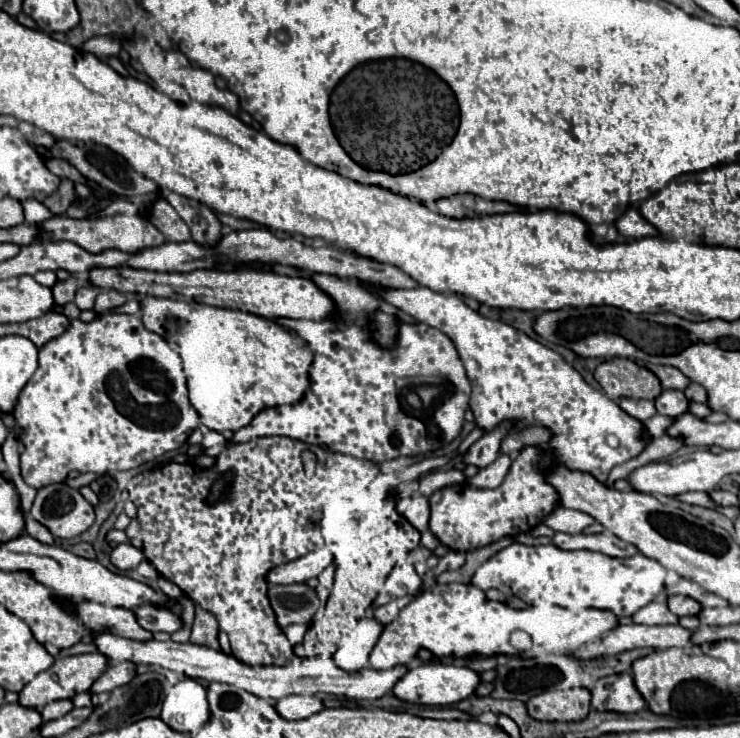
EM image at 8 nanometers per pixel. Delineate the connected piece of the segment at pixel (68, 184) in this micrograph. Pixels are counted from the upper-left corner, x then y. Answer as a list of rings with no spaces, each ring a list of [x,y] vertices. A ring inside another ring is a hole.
[[[63,179],[61,185],[59,185],[59,189],[57,189],[53,195],[49,195],[49,197],[43,201],[43,205],[45,205],[53,215],[63,215],[73,201],[75,201],[73,181]]]

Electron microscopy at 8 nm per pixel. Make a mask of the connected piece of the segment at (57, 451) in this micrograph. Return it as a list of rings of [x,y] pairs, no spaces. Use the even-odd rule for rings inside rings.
[[[112,312],[97,315],[97,319],[93,319],[91,323],[83,323],[81,319],[73,319],[69,329],[63,335],[55,337],[53,341],[49,341],[47,345],[43,345],[39,349],[39,367],[33,373],[31,381],[23,387],[23,391],[19,395],[19,403],[13,411],[13,417],[17,421],[17,435],[25,445],[25,451],[21,455],[21,475],[23,475],[25,483],[35,487],[35,489],[65,481],[69,471],[113,473],[113,471],[121,471],[121,469],[135,469],[144,463],[159,459],[167,451],[175,451],[175,449],[183,447],[187,443],[189,435],[193,433],[193,429],[199,425],[199,415],[187,399],[183,367],[181,367],[181,359],[175,353],[175,349],[161,335],[147,331],[145,325],[141,323],[141,315],[115,315]]]

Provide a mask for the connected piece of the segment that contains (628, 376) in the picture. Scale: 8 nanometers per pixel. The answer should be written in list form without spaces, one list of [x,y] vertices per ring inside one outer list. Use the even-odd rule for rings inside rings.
[[[609,359],[599,363],[595,379],[613,401],[623,397],[655,399],[663,391],[659,379],[631,359]]]

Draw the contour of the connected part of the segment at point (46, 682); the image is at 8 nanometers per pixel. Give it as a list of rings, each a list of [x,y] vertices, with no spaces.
[[[85,653],[85,655],[75,655],[75,657],[57,657],[53,667],[39,673],[29,685],[23,687],[23,691],[19,693],[19,705],[41,711],[49,701],[73,699],[77,693],[89,691],[93,681],[105,671],[105,667],[107,667],[107,659],[101,653]]]

